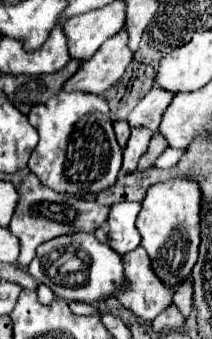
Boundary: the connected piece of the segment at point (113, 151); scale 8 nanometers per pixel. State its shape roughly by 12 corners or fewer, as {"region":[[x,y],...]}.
{"region":[[103,97],[31,109],[27,167],[63,195],[115,185],[123,149]]}

